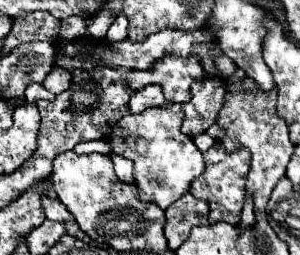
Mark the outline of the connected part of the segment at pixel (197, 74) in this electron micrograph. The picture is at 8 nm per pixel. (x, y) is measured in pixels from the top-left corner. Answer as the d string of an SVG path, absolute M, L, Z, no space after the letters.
M163 56L149 70L131 70L125 78L131 90L141 90L149 84L159 84L169 102L189 102L191 100L191 84L209 78L203 74L203 66L199 66L199 58L187 56Z

